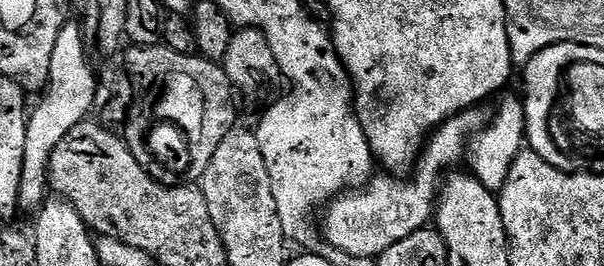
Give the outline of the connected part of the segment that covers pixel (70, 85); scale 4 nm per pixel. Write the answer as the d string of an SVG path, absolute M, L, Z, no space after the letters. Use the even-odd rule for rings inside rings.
M66 22L59 30L59 38L55 38L55 51L51 53L51 70L49 71L49 82L43 89L41 101L37 105L32 105L28 113L29 121L27 122L27 142L23 146L23 178L19 182L19 202L21 203L21 212L27 214L36 213L41 205L45 203L50 195L49 186L49 163L51 154L55 154L55 146L67 138L75 126L79 126L90 115L89 111L94 111L97 102L97 81L98 73L93 72L89 65L89 52L85 49L87 37L84 28L77 22Z

